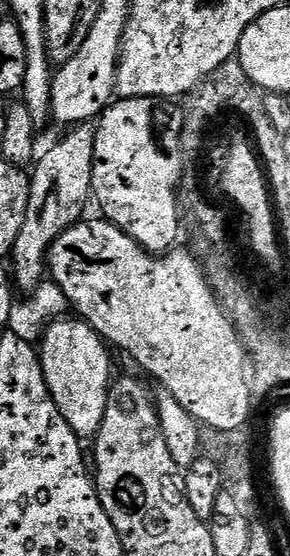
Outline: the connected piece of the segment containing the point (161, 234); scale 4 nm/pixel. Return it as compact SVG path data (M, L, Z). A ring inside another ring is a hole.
M120 98L113 101L108 109L100 115L98 125L95 127L95 138L93 140L93 168L92 168L92 189L91 197L100 205L100 210L105 219L113 222L123 234L129 234L138 245L144 247L150 254L157 256L167 254L169 250L177 245L176 239L180 236L180 226L182 227L182 217L179 208L176 206L176 185L180 180L180 173L183 171L182 154L179 151L180 133L183 130L184 118L181 111L177 109L171 101L162 98ZM164 182L164 195L161 196L160 202L164 206L156 206L156 186Z

